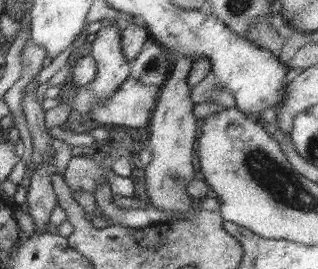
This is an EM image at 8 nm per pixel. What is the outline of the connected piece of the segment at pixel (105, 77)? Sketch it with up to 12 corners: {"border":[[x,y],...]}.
{"border":[[104,22],[88,53],[96,64],[93,100],[105,100],[130,76],[119,29]]}

